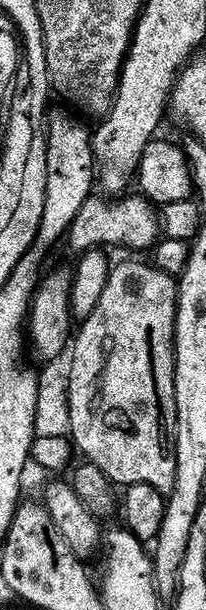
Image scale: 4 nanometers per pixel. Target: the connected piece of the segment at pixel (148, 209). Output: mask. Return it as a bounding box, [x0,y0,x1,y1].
[68,194,160,254]

